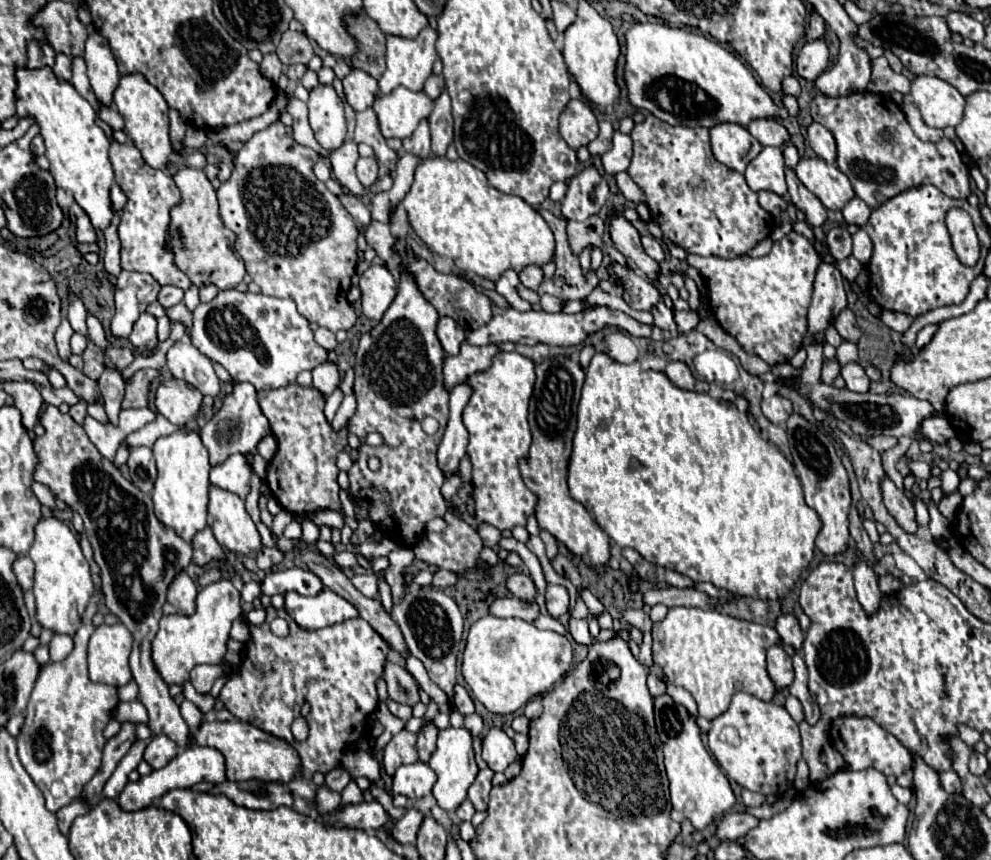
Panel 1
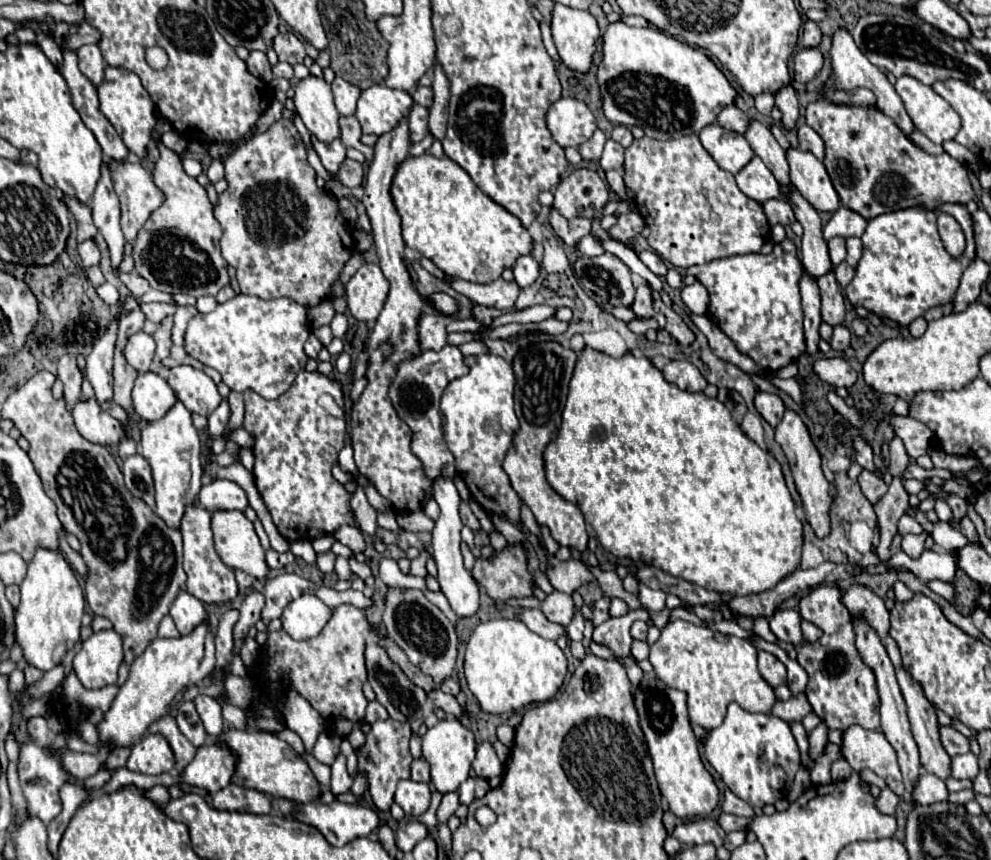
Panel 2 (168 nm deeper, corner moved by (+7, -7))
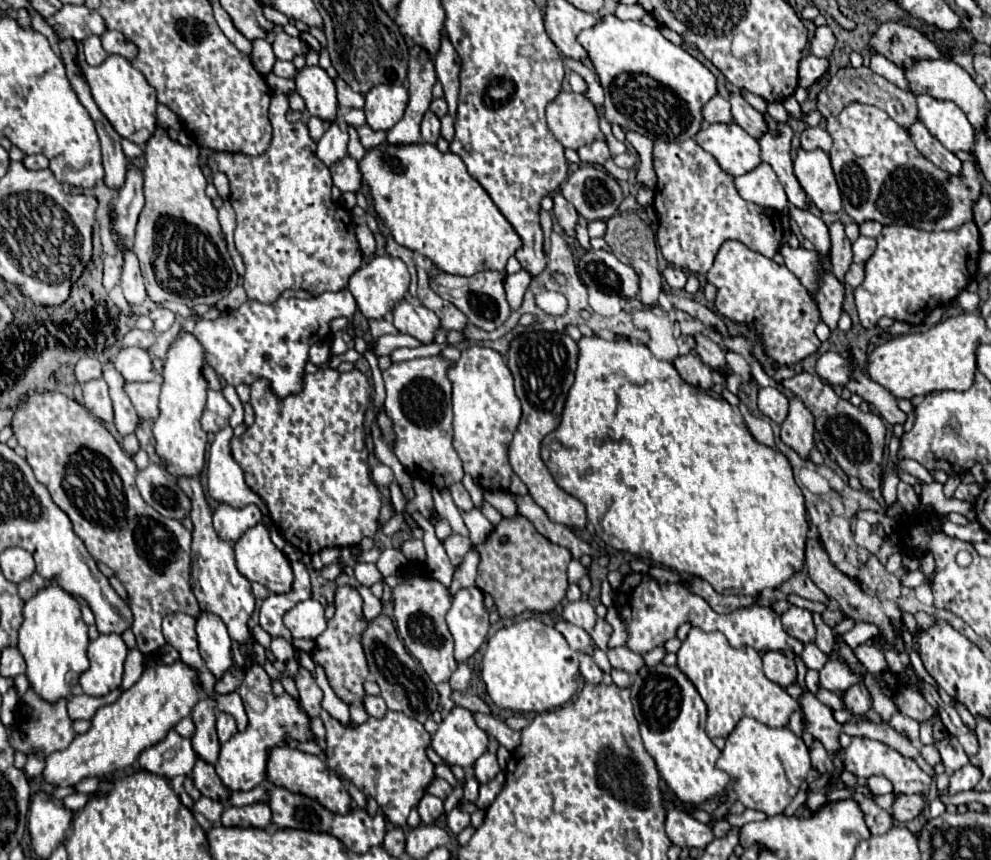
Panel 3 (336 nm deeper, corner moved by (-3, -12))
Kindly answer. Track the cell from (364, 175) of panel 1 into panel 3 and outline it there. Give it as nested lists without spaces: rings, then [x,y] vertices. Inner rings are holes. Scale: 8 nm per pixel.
[[[346,156],[340,162],[330,166],[332,172],[332,180],[334,184],[342,190],[342,192],[358,192],[362,188],[362,174],[360,174],[360,166],[358,160]]]

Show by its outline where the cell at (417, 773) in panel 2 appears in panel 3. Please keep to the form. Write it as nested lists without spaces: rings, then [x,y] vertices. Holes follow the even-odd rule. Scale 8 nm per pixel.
[[[436,776],[436,778],[430,782],[430,786],[428,786],[428,792],[444,800],[444,798],[446,798],[446,796],[452,792],[452,788],[450,788],[450,784],[448,784],[444,778],[438,778],[438,776]]]

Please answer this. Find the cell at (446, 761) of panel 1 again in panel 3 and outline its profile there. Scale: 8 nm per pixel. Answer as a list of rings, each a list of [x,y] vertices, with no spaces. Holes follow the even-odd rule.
[[[456,706],[432,738],[432,748],[448,766],[472,768],[474,762],[488,748],[488,734],[480,730],[472,718],[472,712]]]

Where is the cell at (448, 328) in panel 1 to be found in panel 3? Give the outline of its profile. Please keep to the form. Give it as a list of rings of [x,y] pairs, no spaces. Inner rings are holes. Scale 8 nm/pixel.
[[[402,300],[394,308],[394,326],[402,334],[410,334],[422,344],[432,344],[434,334],[440,328],[440,318],[418,302]]]

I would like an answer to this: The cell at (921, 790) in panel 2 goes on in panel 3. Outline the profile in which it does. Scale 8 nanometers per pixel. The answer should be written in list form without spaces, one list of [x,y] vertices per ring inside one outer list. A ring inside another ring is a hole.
[[[902,794],[896,798],[894,806],[892,806],[892,816],[898,820],[898,822],[908,822],[908,820],[914,820],[916,816],[924,814],[930,806],[930,800],[928,798],[920,798],[920,794]]]

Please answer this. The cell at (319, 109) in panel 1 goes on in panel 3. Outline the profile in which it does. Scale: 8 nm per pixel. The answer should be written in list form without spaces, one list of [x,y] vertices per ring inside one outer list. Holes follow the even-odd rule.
[[[304,66],[302,72],[294,76],[296,92],[304,98],[306,108],[312,116],[318,116],[320,120],[334,122],[336,110],[338,110],[338,98],[334,80],[322,70],[320,66]]]

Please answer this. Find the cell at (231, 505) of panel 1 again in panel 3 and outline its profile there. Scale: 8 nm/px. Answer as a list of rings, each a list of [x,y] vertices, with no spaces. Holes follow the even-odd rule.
[[[266,526],[248,528],[234,542],[236,566],[252,582],[264,584],[270,592],[282,594],[292,586],[292,568],[288,558],[272,544]]]

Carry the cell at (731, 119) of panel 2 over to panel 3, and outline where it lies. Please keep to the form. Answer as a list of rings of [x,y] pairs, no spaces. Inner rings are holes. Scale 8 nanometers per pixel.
[[[716,94],[702,110],[704,120],[708,124],[732,124],[732,112],[730,112],[730,102],[724,94]]]

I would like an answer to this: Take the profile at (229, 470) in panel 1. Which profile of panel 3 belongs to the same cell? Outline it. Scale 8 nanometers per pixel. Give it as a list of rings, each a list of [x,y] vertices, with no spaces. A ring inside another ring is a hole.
[[[218,504],[214,510],[214,530],[222,540],[236,542],[248,528],[258,524],[262,518],[258,506],[242,506],[234,508],[228,504]]]

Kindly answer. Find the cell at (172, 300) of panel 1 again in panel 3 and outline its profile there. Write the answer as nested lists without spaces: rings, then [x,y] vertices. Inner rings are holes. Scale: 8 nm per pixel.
[[[162,306],[152,308],[148,316],[154,320],[154,330],[156,332],[166,332],[174,324],[174,312],[170,312],[170,310],[162,308]]]

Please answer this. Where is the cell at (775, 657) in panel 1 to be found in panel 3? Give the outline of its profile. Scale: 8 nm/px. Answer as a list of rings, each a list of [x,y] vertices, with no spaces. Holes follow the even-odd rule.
[[[766,652],[764,654],[764,674],[768,680],[776,682],[778,686],[786,688],[796,680],[796,666],[794,660],[786,658],[780,652]]]

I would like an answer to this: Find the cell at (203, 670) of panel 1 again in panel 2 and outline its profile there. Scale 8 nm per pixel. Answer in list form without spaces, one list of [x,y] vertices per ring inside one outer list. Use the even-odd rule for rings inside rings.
[[[198,695],[194,699],[196,703],[196,709],[198,709],[198,715],[206,727],[206,733],[210,737],[220,737],[222,731],[224,731],[224,719],[222,719],[222,705],[208,697],[208,695]]]

